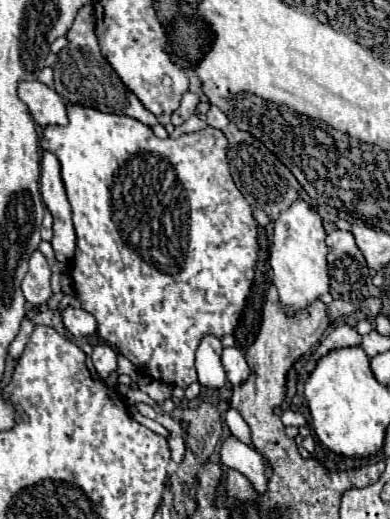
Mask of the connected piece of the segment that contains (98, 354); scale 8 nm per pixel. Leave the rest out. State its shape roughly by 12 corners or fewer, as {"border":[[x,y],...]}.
{"border":[[96,345],[92,353],[98,375],[106,379],[116,371],[112,347]]}

